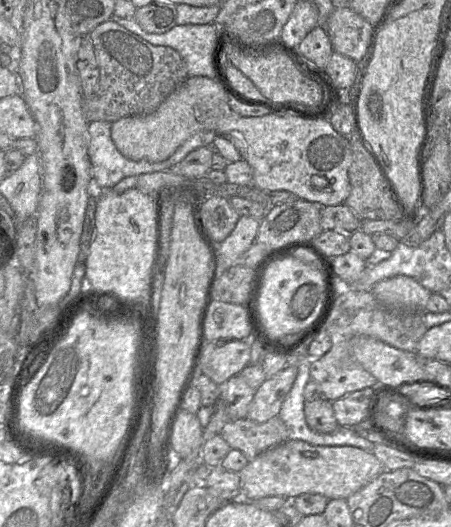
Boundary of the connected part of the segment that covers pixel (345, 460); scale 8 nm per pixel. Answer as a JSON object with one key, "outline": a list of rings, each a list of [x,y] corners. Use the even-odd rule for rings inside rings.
{"outline":[[[287,440],[258,456],[238,472],[241,498],[247,501],[263,497],[279,496],[293,500],[301,494],[321,494],[331,499],[347,499],[384,471],[384,467],[372,452],[353,446],[317,446],[301,440]]]}

